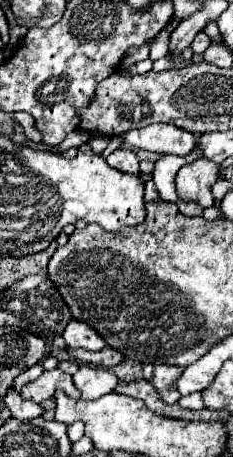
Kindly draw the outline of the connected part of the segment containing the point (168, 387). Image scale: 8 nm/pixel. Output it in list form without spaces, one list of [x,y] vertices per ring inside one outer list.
[[[156,365],[154,367],[154,373],[152,373],[152,385],[156,387],[158,395],[162,401],[166,403],[176,403],[180,399],[180,393],[176,389],[176,381],[178,381],[178,375],[182,373],[184,369],[182,367],[172,367],[172,365]]]

